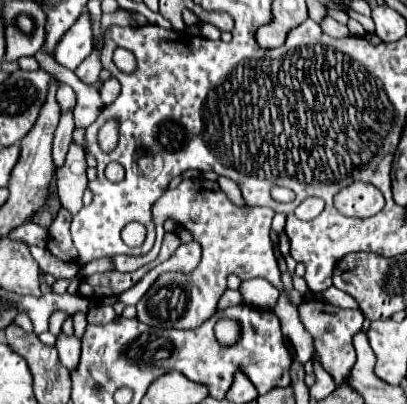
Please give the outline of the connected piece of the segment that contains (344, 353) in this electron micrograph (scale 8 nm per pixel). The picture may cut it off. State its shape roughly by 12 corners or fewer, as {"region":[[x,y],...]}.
{"region":[[306,299],[298,307],[336,385],[356,363],[360,309]]}

